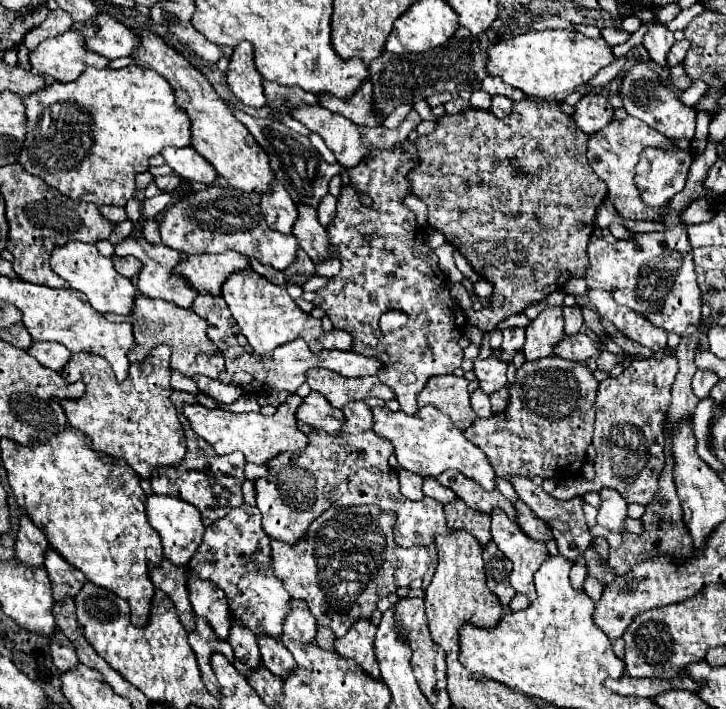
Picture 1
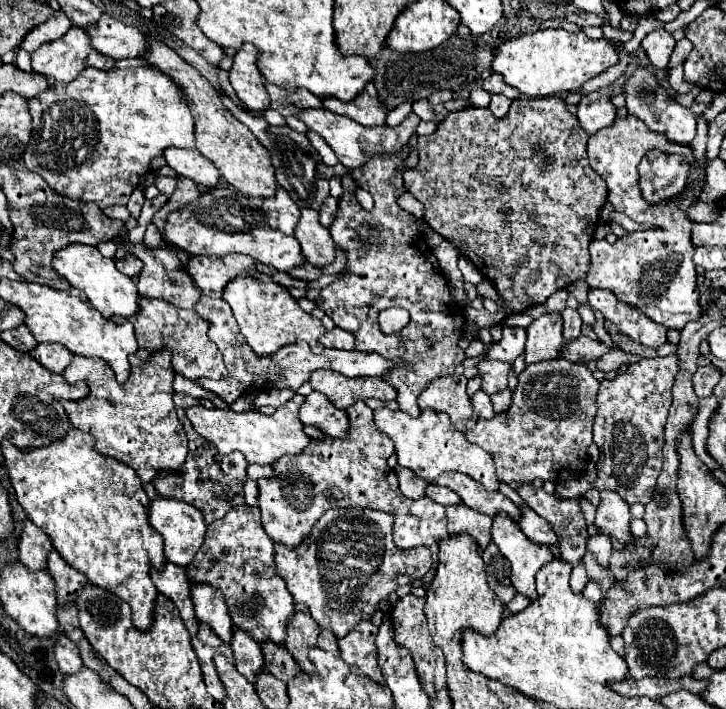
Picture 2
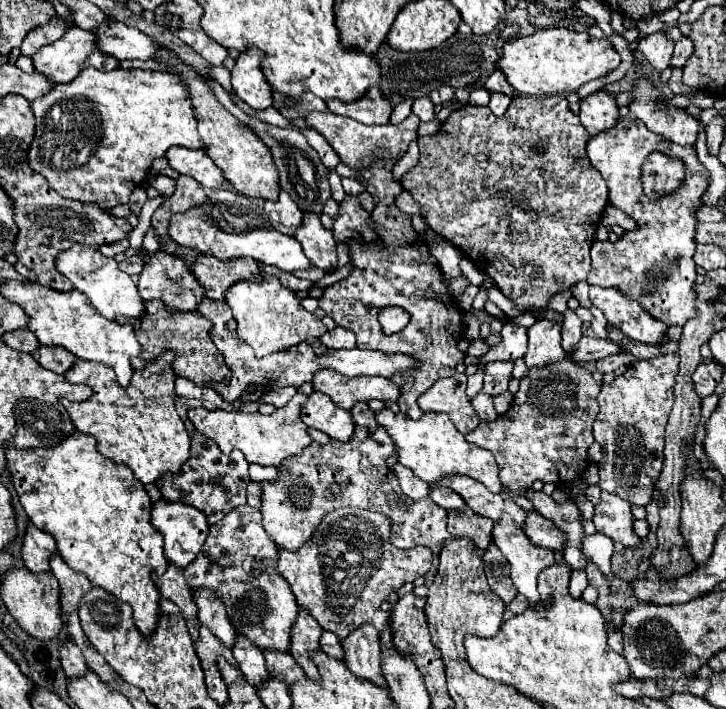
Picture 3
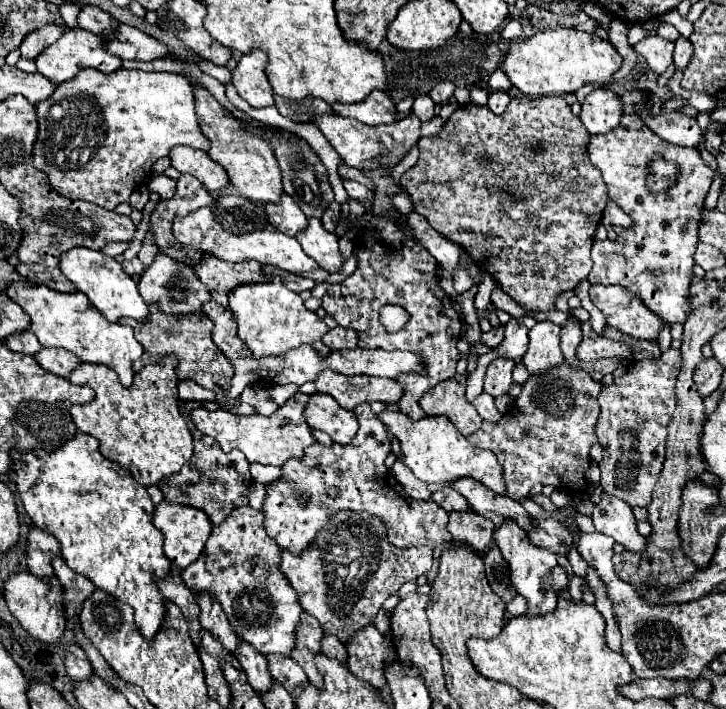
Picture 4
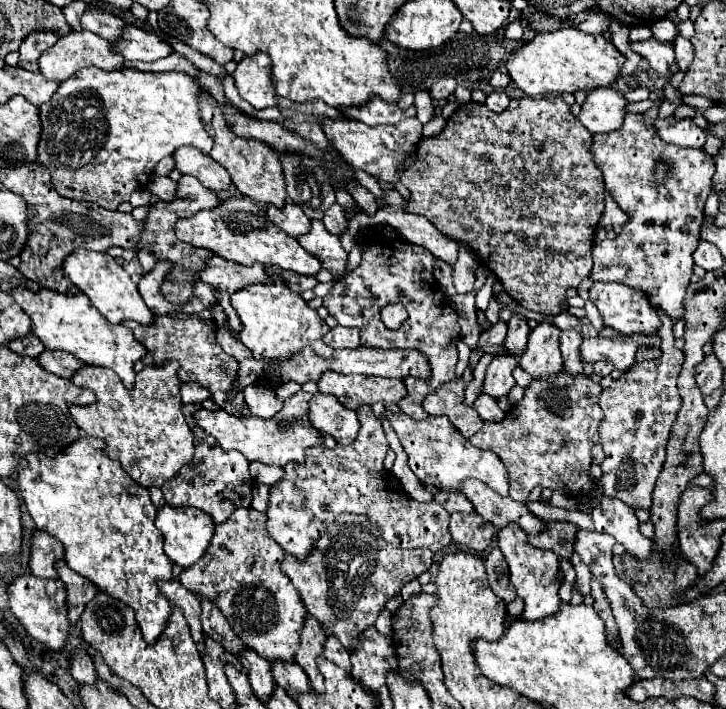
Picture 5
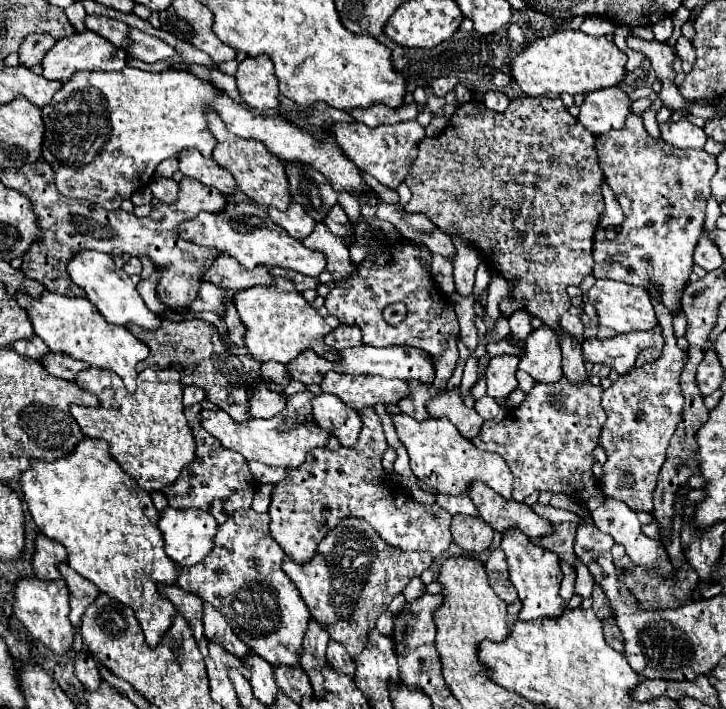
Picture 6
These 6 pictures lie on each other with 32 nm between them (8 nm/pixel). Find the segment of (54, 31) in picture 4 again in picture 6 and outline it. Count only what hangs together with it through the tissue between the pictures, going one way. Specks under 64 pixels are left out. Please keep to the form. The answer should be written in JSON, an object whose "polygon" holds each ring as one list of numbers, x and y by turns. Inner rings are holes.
{"polygon":[[30,34,20,50,18,50,18,56,20,56,20,64,26,66,26,68,32,68,36,64,42,62,42,58,46,56,46,52,56,44,56,40,48,34]]}

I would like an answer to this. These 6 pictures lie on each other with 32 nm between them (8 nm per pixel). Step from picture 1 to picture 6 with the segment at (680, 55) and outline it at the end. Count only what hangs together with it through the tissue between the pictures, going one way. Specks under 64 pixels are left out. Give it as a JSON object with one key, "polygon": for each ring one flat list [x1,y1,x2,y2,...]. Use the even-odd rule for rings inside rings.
{"polygon":[[680,36,680,38,678,38,678,44,676,44,676,52,678,52,678,56,682,58,682,70,688,74,688,72,692,70,692,66,694,66,694,58,696,58,692,42,690,42,688,38]]}

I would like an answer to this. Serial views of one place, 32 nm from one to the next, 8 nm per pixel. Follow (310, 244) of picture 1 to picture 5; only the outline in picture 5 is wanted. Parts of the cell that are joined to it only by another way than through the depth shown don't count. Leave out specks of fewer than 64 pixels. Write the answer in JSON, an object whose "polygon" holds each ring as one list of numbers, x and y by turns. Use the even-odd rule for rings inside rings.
{"polygon":[[312,220,312,228,310,234,304,234,302,238,298,238,298,242,314,256,318,256,324,264,324,268,334,276,334,278,342,278,346,274,346,260,348,260,348,252,342,248,340,236,334,236,326,230,326,226,322,226,320,220]]}

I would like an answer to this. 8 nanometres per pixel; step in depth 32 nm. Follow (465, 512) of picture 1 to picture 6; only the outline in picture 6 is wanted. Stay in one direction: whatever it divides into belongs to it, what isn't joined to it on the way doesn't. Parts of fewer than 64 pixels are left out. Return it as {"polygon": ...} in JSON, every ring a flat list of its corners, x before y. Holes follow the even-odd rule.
{"polygon":[[466,514,454,516,450,530,454,542,470,556,478,556,484,550,488,550,494,538,494,530,486,522,482,522,482,518,474,518]]}

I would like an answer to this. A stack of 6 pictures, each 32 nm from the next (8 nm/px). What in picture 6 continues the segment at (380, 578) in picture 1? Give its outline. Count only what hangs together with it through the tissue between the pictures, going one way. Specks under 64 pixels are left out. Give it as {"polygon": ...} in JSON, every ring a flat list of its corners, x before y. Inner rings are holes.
{"polygon":[[350,520,346,526,340,524,326,534,312,562,300,566,286,558,282,568,300,590,312,618,354,658,366,648,366,634,376,626,378,616,430,564,428,552,398,550,386,544,372,526,360,526,360,520]]}

